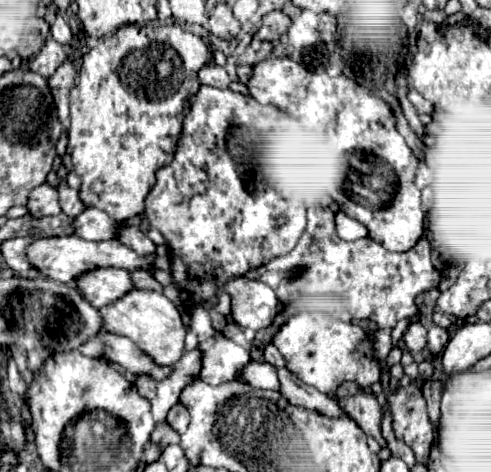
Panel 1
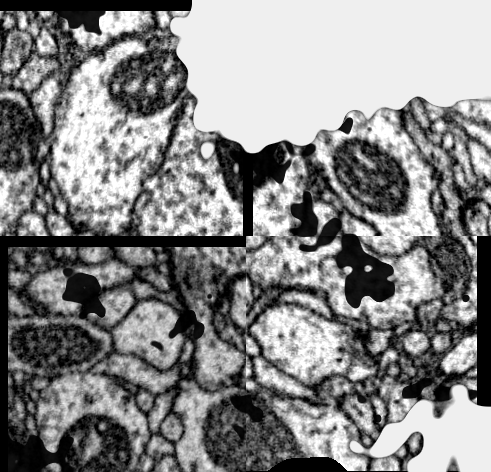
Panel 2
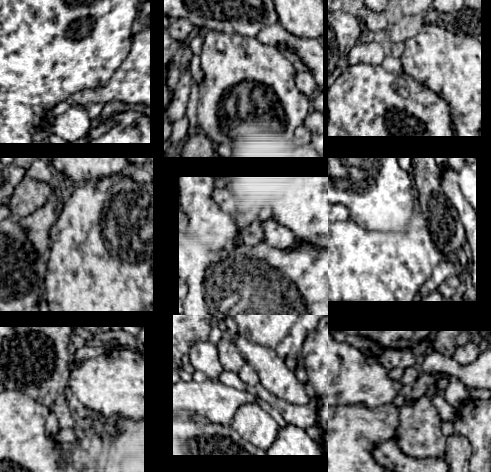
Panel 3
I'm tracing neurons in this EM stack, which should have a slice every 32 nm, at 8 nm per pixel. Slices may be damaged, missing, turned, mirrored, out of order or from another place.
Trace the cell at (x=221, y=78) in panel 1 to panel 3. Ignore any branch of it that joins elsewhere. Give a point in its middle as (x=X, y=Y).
(x=372, y=53)

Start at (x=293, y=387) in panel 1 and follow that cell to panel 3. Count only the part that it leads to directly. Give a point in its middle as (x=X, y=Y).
(x=283, y=238)

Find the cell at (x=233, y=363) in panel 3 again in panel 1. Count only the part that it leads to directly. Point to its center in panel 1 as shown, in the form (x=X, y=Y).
(x=70, y=202)

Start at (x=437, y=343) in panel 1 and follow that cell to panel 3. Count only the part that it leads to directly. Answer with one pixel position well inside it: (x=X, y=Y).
(x=466, y=355)

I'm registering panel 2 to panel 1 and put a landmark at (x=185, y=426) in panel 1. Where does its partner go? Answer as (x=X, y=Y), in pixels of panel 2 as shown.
(x=179, y=437)

